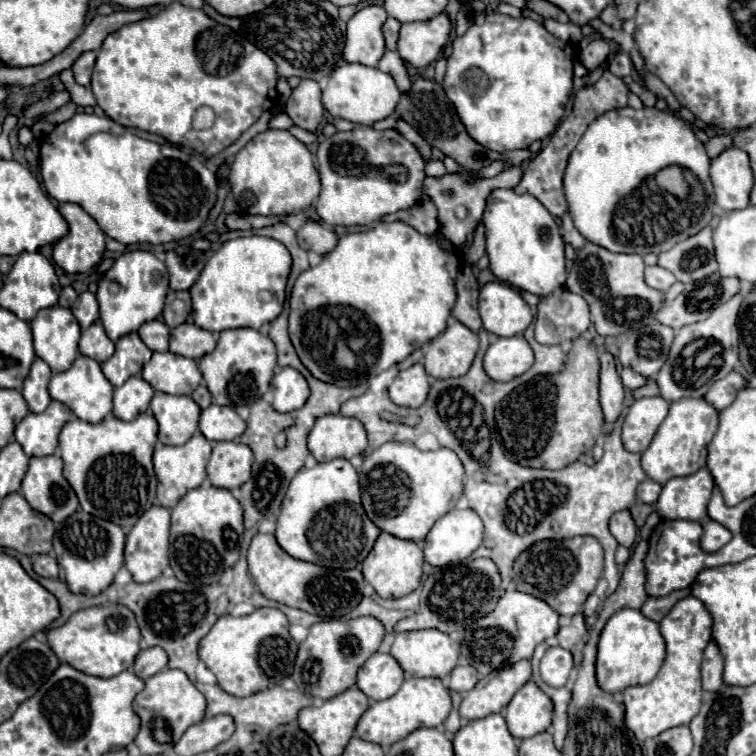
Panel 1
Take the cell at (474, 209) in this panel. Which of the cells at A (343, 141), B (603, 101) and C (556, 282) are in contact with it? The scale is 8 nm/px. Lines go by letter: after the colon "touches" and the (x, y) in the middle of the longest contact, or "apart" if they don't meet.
A: touches (422, 185)
B: touches (521, 178)
C: touches (488, 196)

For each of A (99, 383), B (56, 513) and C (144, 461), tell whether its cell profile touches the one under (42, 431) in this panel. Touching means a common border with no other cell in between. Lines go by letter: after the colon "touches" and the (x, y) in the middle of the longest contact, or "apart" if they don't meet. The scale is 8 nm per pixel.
A: touches (65, 406)
B: touches (43, 456)
C: touches (59, 433)

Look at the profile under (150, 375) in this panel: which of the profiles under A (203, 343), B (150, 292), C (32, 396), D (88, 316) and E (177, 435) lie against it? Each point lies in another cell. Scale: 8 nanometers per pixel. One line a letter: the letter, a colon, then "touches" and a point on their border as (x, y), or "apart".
A: touches (182, 355)
B: apart
C: apart
D: apart
E: touches (172, 394)

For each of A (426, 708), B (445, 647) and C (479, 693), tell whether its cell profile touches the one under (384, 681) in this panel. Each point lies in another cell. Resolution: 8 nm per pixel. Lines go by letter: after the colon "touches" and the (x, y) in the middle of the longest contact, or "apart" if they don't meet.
A: touches (392, 694)
B: touches (397, 662)
C: apart

